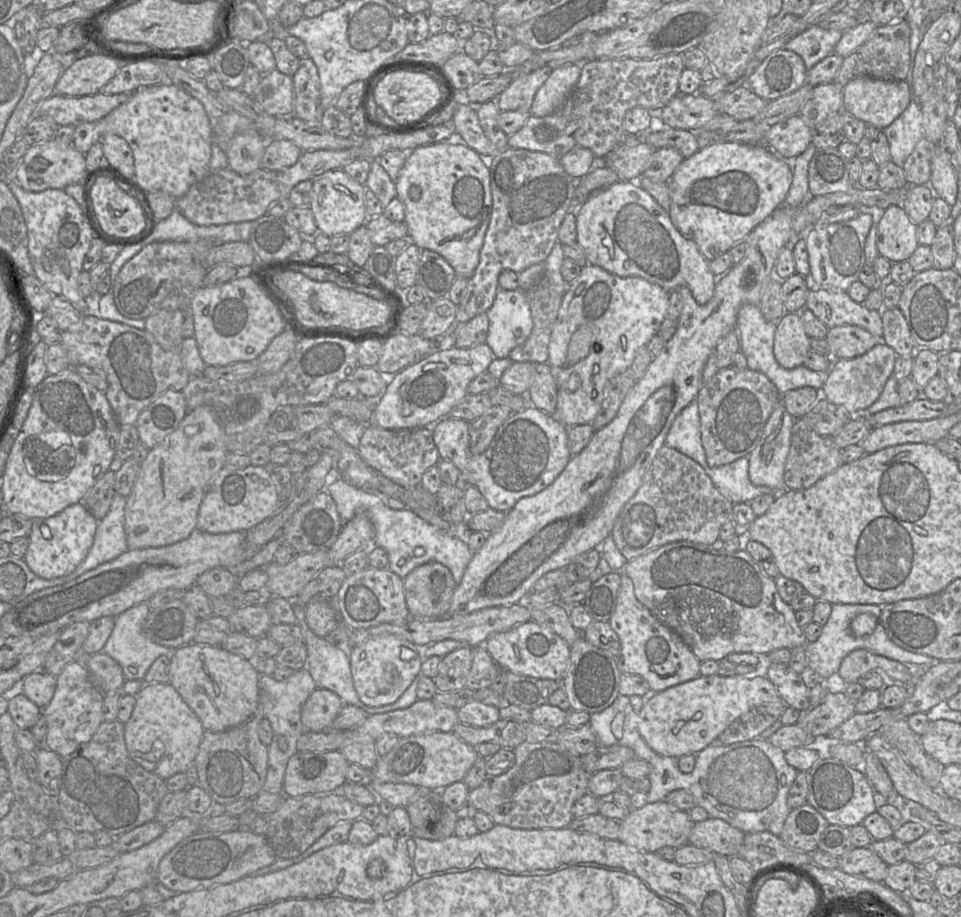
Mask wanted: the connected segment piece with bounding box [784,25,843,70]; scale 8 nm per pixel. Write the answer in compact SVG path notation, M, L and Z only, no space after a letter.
M813 25L789 40L784 47L801 56L806 69L810 70L818 62L834 53L835 46L842 36L843 31Z

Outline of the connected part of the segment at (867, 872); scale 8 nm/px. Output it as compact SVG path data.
M869 846L853 847L852 850L839 858L839 868L850 875L883 882L888 865Z

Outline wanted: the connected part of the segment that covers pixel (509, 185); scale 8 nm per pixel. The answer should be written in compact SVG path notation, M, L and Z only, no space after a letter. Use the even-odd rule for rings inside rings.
M507 147L489 163L492 193L492 215L480 252L480 262L468 280L466 294L457 305L455 322L442 338L448 343L456 327L486 313L499 291L501 272L511 270L517 274L539 263L544 263L558 242L561 224L574 207L578 179L571 177L559 158L549 154Z

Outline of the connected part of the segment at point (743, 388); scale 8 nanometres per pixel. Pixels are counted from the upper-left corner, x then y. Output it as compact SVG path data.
M749 368L734 370L719 369L711 380L700 388L696 400L700 416L701 442L710 467L719 467L748 456L759 442L764 427L775 407L781 403L782 395L766 375Z

